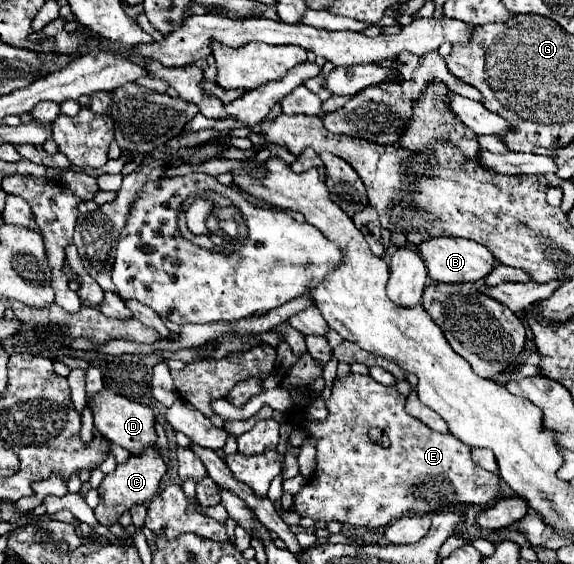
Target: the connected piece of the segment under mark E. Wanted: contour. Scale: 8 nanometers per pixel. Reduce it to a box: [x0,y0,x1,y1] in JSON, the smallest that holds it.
[286,373,502,529]

